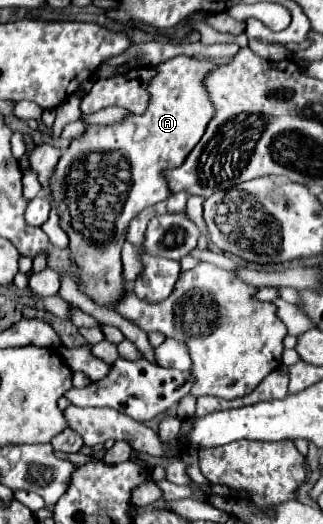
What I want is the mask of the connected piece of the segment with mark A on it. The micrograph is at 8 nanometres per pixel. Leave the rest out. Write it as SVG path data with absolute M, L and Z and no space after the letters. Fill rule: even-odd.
M175 56L171 60L161 62L157 66L155 78L151 78L147 86L149 92L147 110L139 116L131 114L129 118L113 126L99 124L87 126L85 136L69 144L69 148L65 150L53 172L51 190L59 210L61 228L67 232L71 240L69 248L79 268L79 290L99 306L113 310L129 292L127 280L123 278L123 266L119 256L123 242L127 238L127 226L143 208L153 206L169 196L167 182L161 176L163 168L179 166L193 150L193 146L199 142L207 124L211 122L215 106L209 100L207 88L203 86L203 78L207 78L207 74L215 70L215 66L217 66L215 62L197 60L191 56Z

